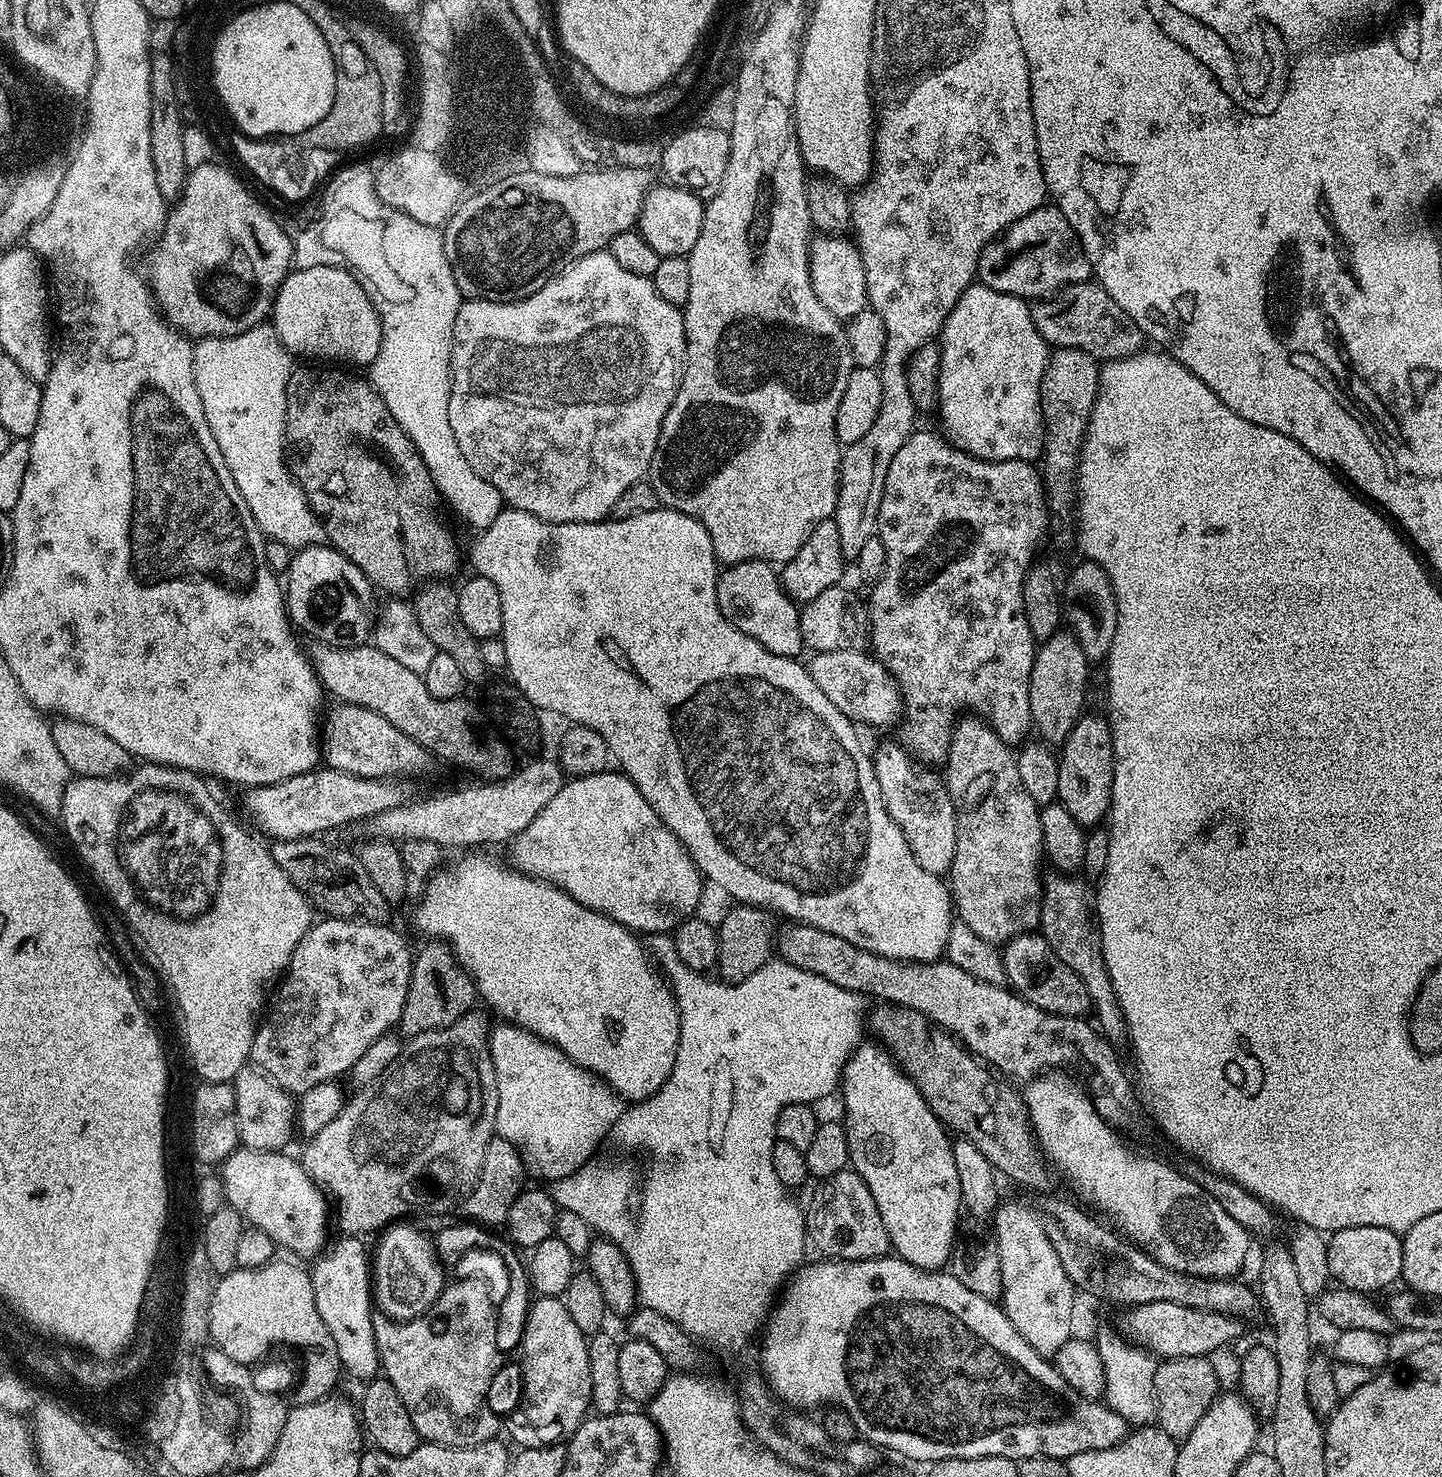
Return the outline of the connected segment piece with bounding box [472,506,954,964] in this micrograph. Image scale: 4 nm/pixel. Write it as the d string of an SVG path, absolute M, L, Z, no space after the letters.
M661 506L654 509L650 514L638 514L638 518L626 518L625 520L605 518L597 520L595 524L551 524L545 520L539 520L537 516L531 516L528 512L505 510L498 514L498 518L494 518L494 522L489 528L483 529L477 536L480 537L472 544L472 564L476 567L473 569L479 575L490 578L490 582L494 582L494 586L498 586L498 594L502 598L502 639L506 646L506 662L508 663L506 672L507 675L512 675L512 680L516 683L515 691L523 696L533 709L539 710L541 713L543 713L542 711L553 712L556 716L565 716L568 722L585 724L594 730L598 730L598 734L602 734L602 738L606 738L606 746L609 753L614 757L615 763L617 760L621 764L617 765L622 769L624 775L636 783L642 798L646 798L646 802L650 802L654 814L658 814L660 821L680 839L691 854L692 861L696 863L697 868L707 879L709 876L722 891L729 892L734 898L733 901L752 904L756 908L767 908L773 914L781 912L782 915L789 916L787 918L789 921L809 924L818 930L838 934L838 938L846 938L862 950L870 950L874 954L885 956L891 960L923 964L929 960L941 959L945 955L954 923L954 905L949 885L941 877L930 874L926 870L922 870L922 866L918 866L918 858L914 858L902 830L890 818L890 814L882 802L882 790L878 786L878 778L872 765L872 756L869 753L864 753L864 748L860 745L859 738L856 737L857 725L845 717L842 710L838 710L829 698L826 698L826 695L814 682L814 678L811 677L809 669L803 663L802 665L799 664L801 662L799 659L770 654L770 650L766 650L758 642L754 642L754 638L742 634L742 630L735 628L721 614L716 601L718 561L714 554L714 546L710 534L706 534L706 530L693 516L687 516L672 508Z

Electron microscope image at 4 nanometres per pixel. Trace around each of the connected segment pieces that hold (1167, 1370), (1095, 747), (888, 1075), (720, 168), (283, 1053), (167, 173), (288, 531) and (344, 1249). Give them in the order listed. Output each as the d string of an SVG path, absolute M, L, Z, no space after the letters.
M1183 1356L1173 1360L1161 1359L1156 1365L1156 1424L1176 1442L1183 1441L1190 1430L1194 1430L1194 1426L1202 1422L1216 1397L1221 1395L1220 1376L1212 1362L1206 1356Z
M1081 715L1074 730L1064 739L1058 759L1058 800L1074 814L1080 825L1096 826L1109 815L1112 806L1112 783L1114 766L1112 765L1112 732L1103 715Z
M861 1043L844 1064L842 1123L850 1146L848 1158L851 1167L866 1182L870 1194L874 1194L878 1214L882 1214L882 1226L886 1226L891 1251L916 1268L940 1270L951 1261L958 1240L956 1227L960 1224L960 1212L962 1214L952 1140L914 1082L905 1076L892 1059L888 1049L872 1044Z
M703 123L686 126L677 136L667 137L658 163L659 170L664 171L663 179L676 188L694 194L699 200L711 200L722 186L726 174L726 162L730 162L731 135L722 129L716 129Z
M321 918L313 923L312 927L308 929L307 934L302 938L302 942L298 942L298 946L294 950L291 962L288 963L286 975L283 977L282 983L279 985L280 997L276 1000L276 1005L267 1013L266 1019L257 1027L256 1037L252 1043L252 1055L250 1057L251 1063L255 1065L259 1071L263 1072L265 1076L269 1076L279 1088L285 1088L287 1092L299 1094L310 1090L319 1084L327 1084L329 1082L339 1081L345 1074L348 1074L358 1059L362 1058L362 1054L374 1042L379 1039L387 1037L390 1030L395 1029L400 1022L400 1015L404 1009L404 1003L408 997L408 987L410 986L410 974L412 973L412 962L414 959L413 949L408 949L408 944L390 928L387 923L372 923L365 919L333 919Z
M171 55L152 57L152 73L150 74L150 86L152 87L152 113L150 114L150 152L154 162L154 174L158 182L158 190L164 196L165 201L172 202L179 197L184 190L184 183L188 181L190 171L186 162L186 154L182 147L182 134L186 127L186 121L180 117L182 104L176 100L173 91L173 67L174 60Z
M271 323L259 324L256 328L246 330L237 336L206 336L195 341L192 353L194 354L194 382L198 386L198 398L202 398L202 410L206 414L206 422L210 426L210 434L214 434L214 442L218 442L218 450L222 450L222 458L226 458L226 466L234 478L234 486L246 498L246 506L250 506L250 514L254 514L254 522L260 527L265 537L282 542L293 550L308 547L309 544L321 543L324 536L324 528L320 525L320 519L312 513L312 507L308 499L300 491L300 485L288 473L288 464L284 461L284 444L286 445L286 386L294 371L294 360L284 343L278 338L275 328Z
M348 1234L336 1245L333 1243L310 1268L314 1298L318 1302L318 1314L326 1322L326 1330L338 1345L341 1369L359 1382L377 1379L381 1375L378 1342L374 1338L374 1289L370 1275L370 1252L364 1249L363 1239Z

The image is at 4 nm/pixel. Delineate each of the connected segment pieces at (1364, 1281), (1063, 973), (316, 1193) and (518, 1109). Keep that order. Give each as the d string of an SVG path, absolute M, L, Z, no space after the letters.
M1350 1226L1346 1230L1338 1230L1327 1237L1328 1241L1328 1275L1341 1289L1352 1292L1373 1294L1383 1288L1391 1289L1395 1280L1402 1277L1402 1236L1382 1226Z
M1030 931L1025 932L1023 936L1015 936L1003 945L1002 955L1007 983L1017 996L1021 996L1023 1000L1042 1010L1059 1016L1084 1018L1089 1015L1093 1002L1088 996L1084 979L1074 974L1074 970L1070 970L1070 966L1066 966L1066 962L1058 958L1058 954L1054 954L1052 947L1044 941L1043 935Z
M243 1146L237 1147L235 1152L225 1158L218 1172L220 1179L224 1181L224 1198L231 1208L240 1212L251 1227L260 1228L266 1234L270 1234L272 1241L283 1251L285 1248L286 1251L293 1252L293 1254L288 1253L293 1257L312 1256L311 1258L316 1258L325 1251L329 1243L330 1204L321 1188L309 1178L303 1163L297 1157L295 1160L294 1157L287 1156L288 1154L284 1150L267 1152Z
M500 1022L497 1025L497 1028L495 1025L491 1029L488 1045L498 1086L496 1132L499 1139L514 1145L525 1165L531 1171L533 1168L547 1182L555 1182L571 1172L579 1172L583 1164L599 1153L624 1112L625 1105L599 1076L587 1068L579 1068L561 1048L554 1047L515 1023Z

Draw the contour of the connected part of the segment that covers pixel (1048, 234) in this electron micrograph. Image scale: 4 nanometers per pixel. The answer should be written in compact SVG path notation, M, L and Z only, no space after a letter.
M1041 206L1010 225L1003 237L985 245L976 274L979 283L990 290L1021 298L1047 298L1072 284L1085 283L1092 276L1092 267L1070 222L1055 206Z

